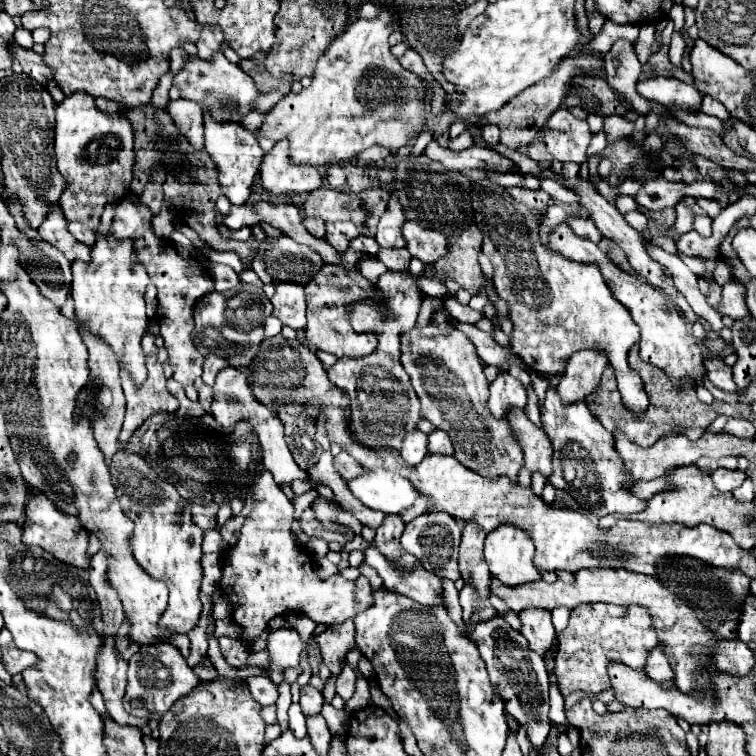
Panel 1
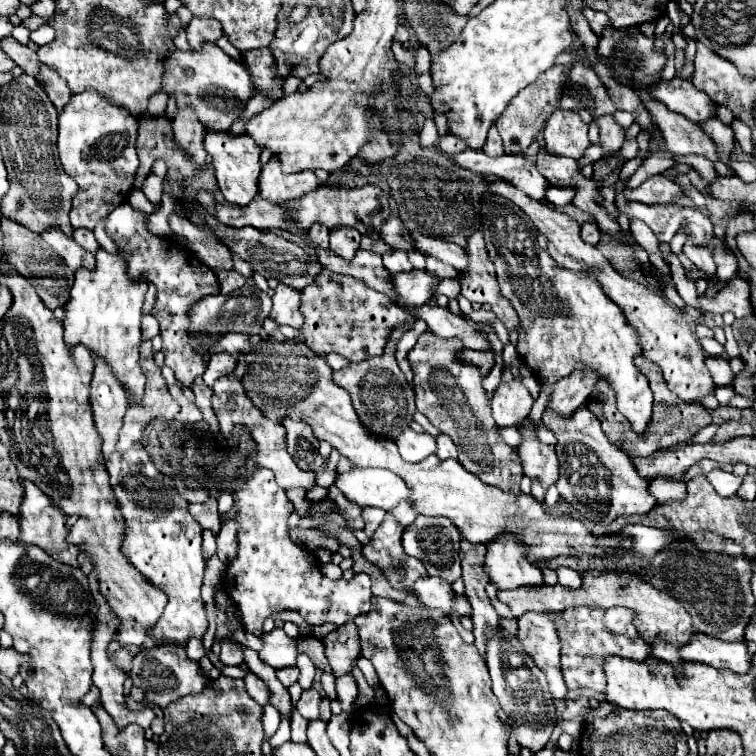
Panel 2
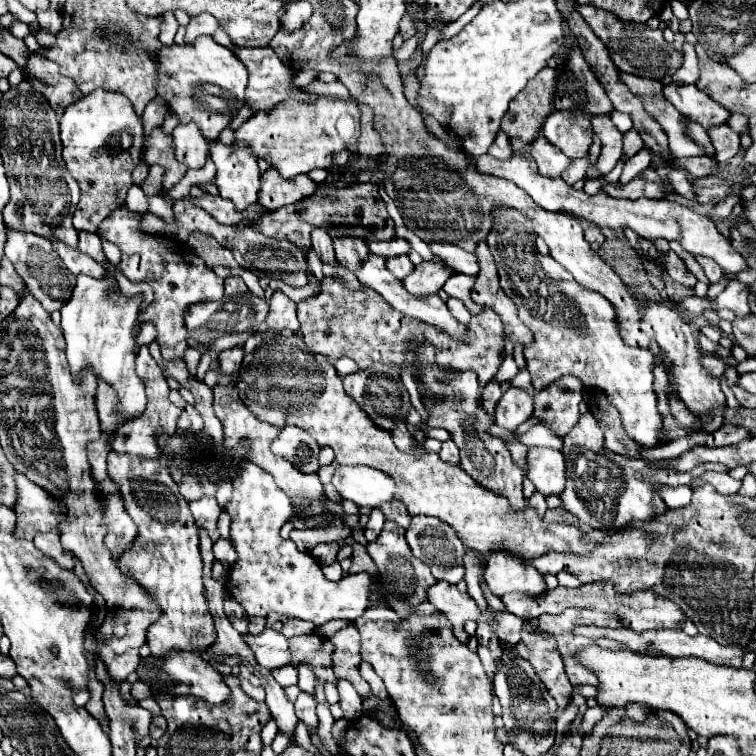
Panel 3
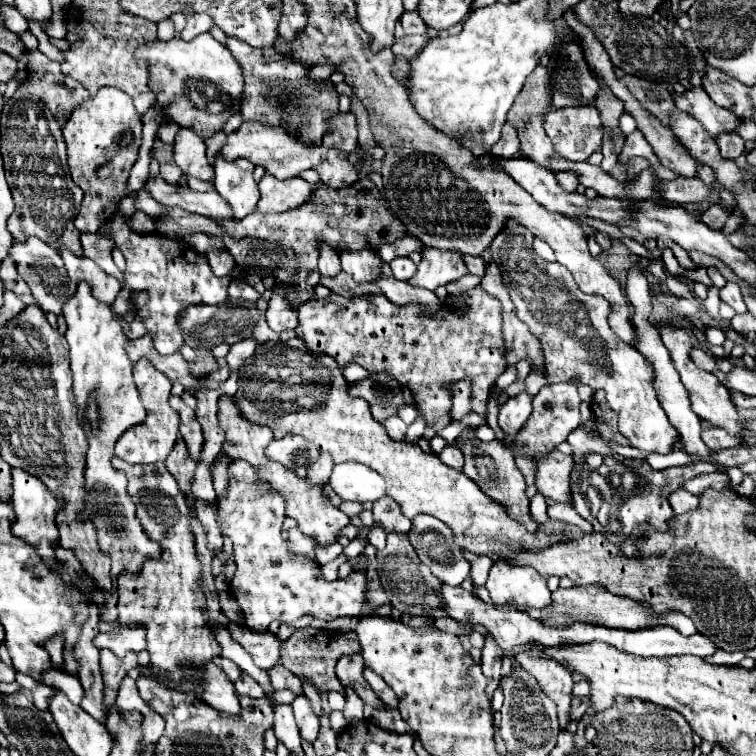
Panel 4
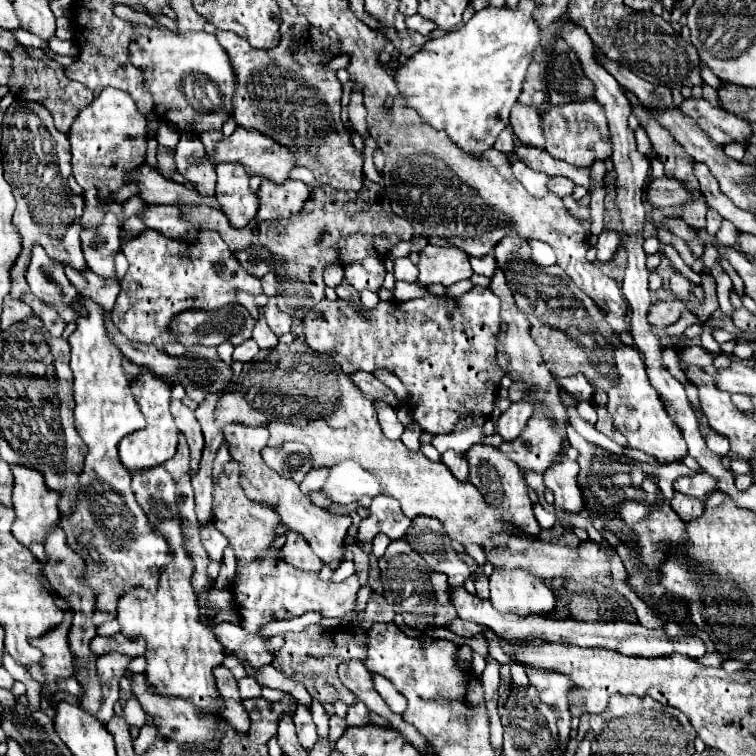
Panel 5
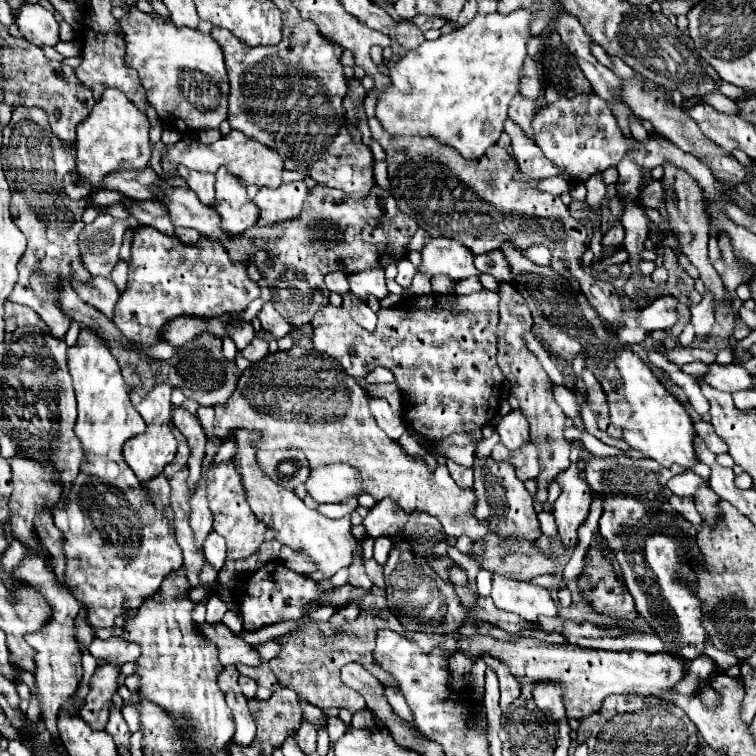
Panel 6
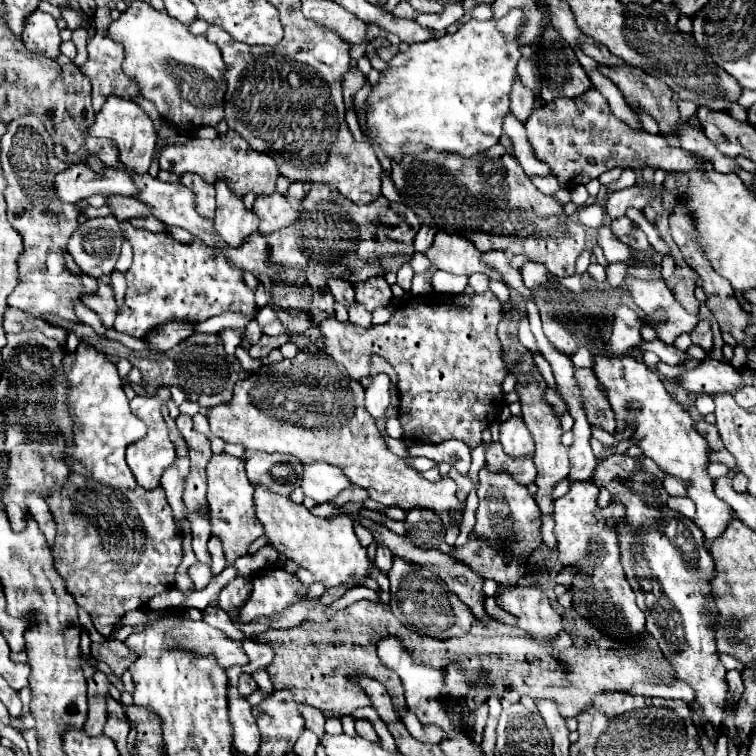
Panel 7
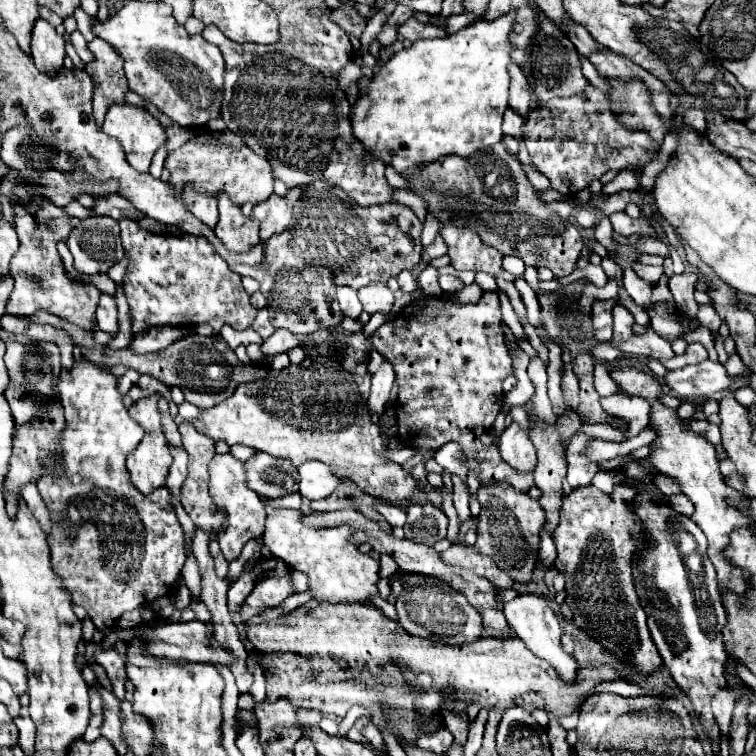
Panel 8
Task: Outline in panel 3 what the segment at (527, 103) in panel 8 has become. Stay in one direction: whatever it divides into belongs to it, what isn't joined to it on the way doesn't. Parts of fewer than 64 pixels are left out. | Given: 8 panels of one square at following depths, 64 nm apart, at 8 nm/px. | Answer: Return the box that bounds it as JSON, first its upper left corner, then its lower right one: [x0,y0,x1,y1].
[532,136,572,178]

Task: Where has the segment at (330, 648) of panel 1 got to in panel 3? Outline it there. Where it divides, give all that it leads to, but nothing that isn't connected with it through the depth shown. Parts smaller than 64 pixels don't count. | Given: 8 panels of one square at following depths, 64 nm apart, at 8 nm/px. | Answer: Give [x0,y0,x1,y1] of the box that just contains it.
[328,624,370,698]

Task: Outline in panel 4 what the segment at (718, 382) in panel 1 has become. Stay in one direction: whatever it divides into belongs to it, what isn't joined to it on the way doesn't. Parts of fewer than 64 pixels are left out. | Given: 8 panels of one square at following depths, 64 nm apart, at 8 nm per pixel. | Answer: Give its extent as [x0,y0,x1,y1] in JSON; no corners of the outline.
[692,348,718,372]

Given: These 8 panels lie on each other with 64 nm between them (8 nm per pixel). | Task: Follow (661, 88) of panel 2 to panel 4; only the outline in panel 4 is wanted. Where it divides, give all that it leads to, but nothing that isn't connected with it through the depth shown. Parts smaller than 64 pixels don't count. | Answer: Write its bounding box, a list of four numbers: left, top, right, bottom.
[672,86,740,136]

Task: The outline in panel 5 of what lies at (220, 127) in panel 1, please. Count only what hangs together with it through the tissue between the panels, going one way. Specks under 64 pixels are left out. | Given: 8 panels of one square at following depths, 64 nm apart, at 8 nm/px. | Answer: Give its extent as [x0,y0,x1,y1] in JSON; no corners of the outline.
[216,164,258,228]

